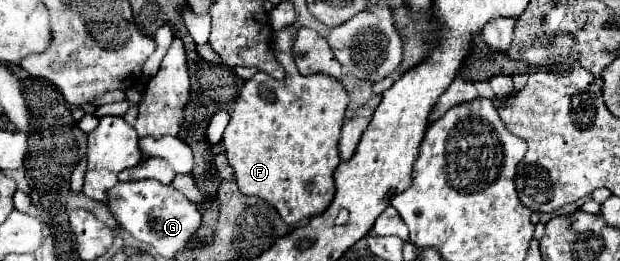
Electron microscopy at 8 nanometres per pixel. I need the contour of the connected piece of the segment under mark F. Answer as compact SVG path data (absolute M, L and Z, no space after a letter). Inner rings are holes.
M295 27L281 29L271 43L287 77L279 83L267 73L257 73L245 81L223 135L227 163L233 167L239 191L267 201L287 225L321 215L333 201L333 171L341 161L337 143L349 105L349 95L339 81L327 75L299 75L291 55L295 33Z

